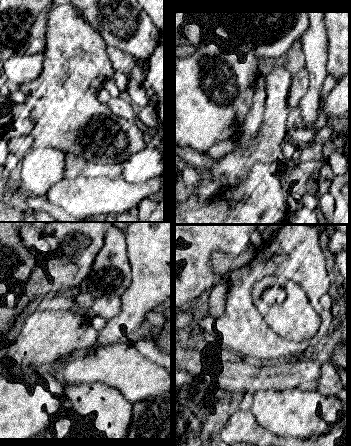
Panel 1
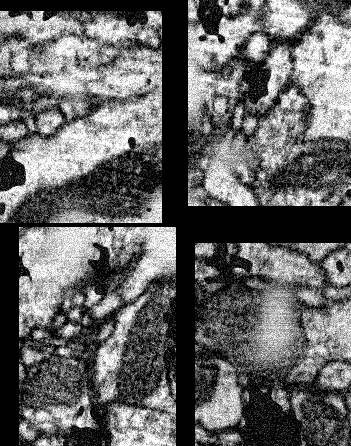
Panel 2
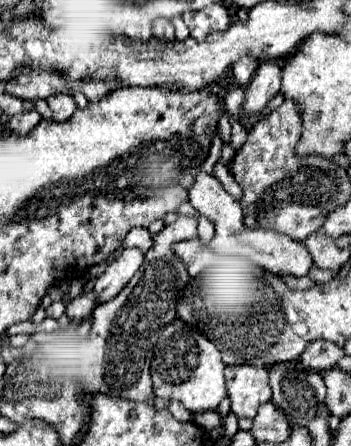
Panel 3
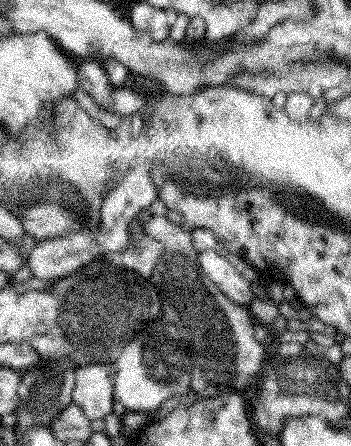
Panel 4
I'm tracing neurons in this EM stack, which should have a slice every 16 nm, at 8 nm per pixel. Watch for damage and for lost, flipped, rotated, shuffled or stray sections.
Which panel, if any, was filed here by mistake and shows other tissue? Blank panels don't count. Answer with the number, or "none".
1

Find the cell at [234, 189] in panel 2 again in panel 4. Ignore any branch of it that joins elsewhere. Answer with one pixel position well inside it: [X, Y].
[50, 260]

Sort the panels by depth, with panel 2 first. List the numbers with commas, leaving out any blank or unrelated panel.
2, 3, 4

